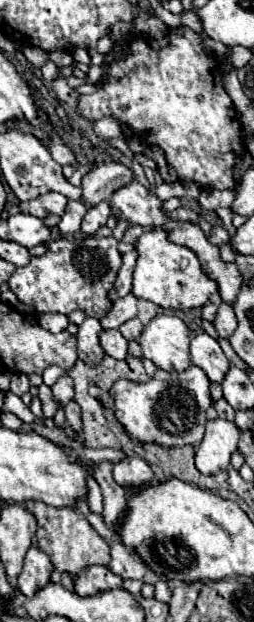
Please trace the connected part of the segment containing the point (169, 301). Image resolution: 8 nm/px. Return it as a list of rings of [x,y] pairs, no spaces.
[[[147,231],[137,243],[137,263],[133,269],[133,289],[131,293],[137,299],[145,299],[169,309],[199,309],[203,307],[211,295],[217,293],[217,285],[201,271],[201,263],[197,255],[181,245],[169,243],[165,231]]]

